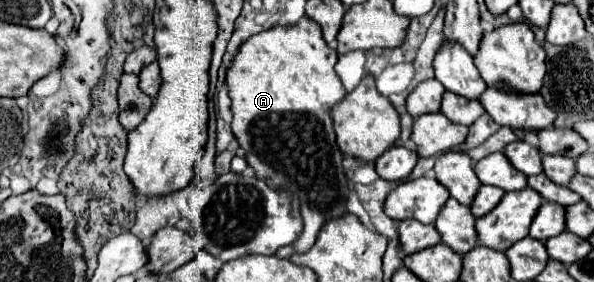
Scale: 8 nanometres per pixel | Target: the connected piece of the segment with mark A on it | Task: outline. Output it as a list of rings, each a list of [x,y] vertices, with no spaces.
[[[301,17],[295,25],[271,27],[269,31],[261,31],[249,37],[235,57],[235,65],[227,73],[227,87],[231,97],[233,121],[231,129],[239,141],[239,147],[245,151],[247,163],[255,169],[259,179],[267,179],[275,187],[287,187],[301,201],[301,217],[303,217],[303,233],[301,237],[281,247],[275,255],[289,259],[293,253],[309,251],[317,239],[319,229],[331,217],[341,217],[347,213],[345,199],[349,193],[349,181],[343,171],[343,153],[335,143],[335,131],[331,121],[331,107],[341,101],[347,91],[341,79],[335,73],[337,51],[327,47],[321,37],[321,27],[309,19]]]

